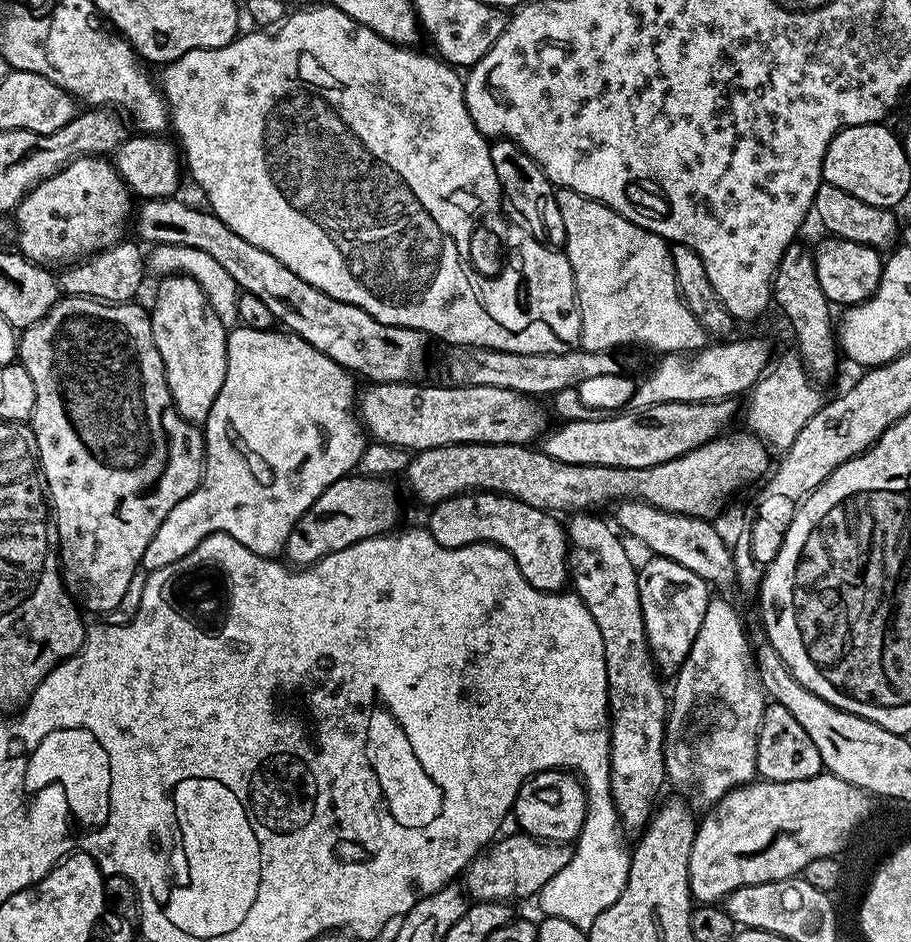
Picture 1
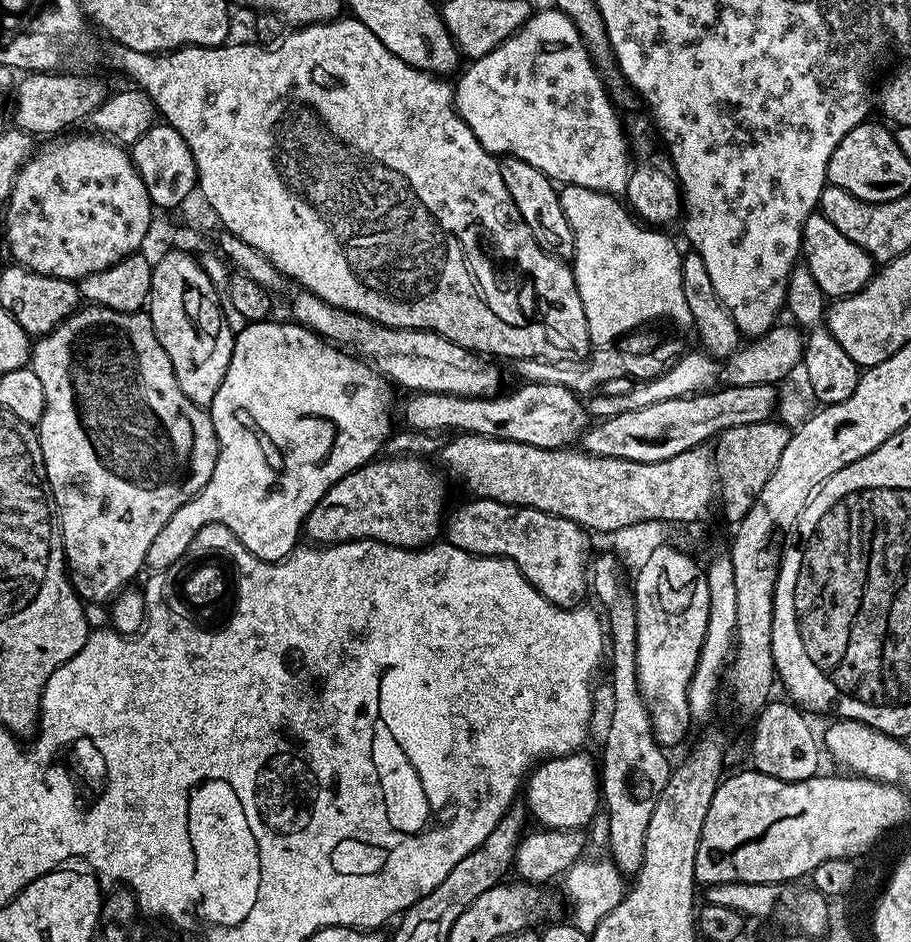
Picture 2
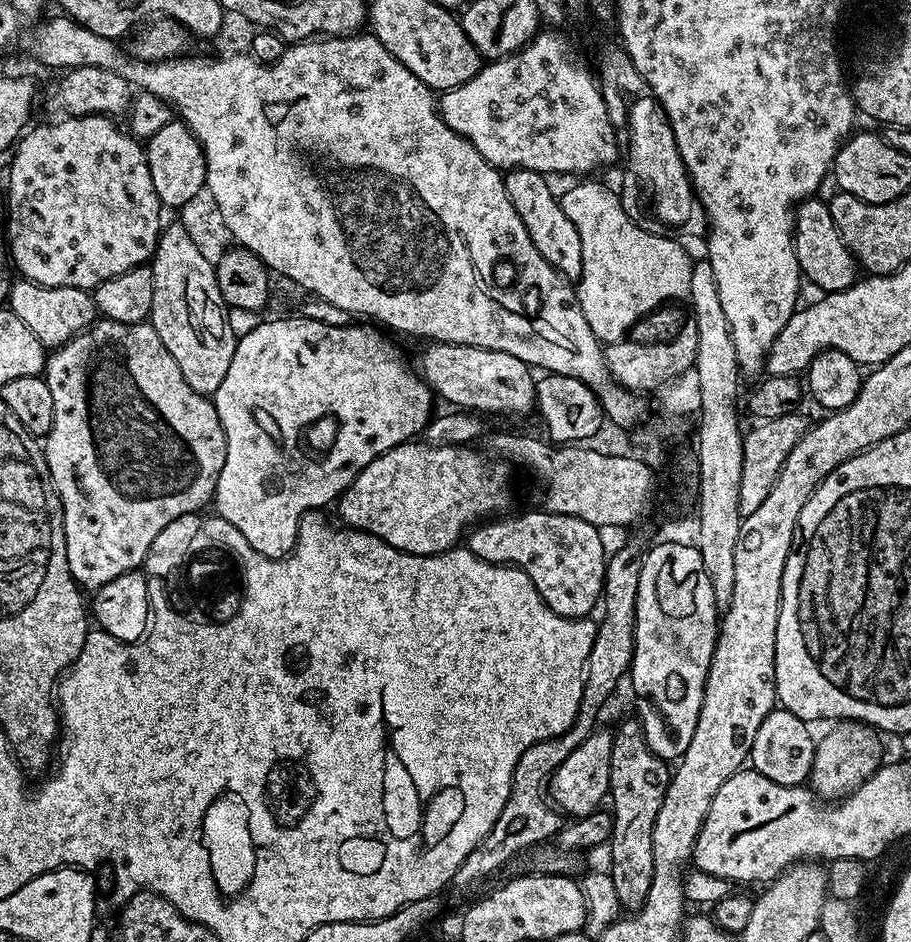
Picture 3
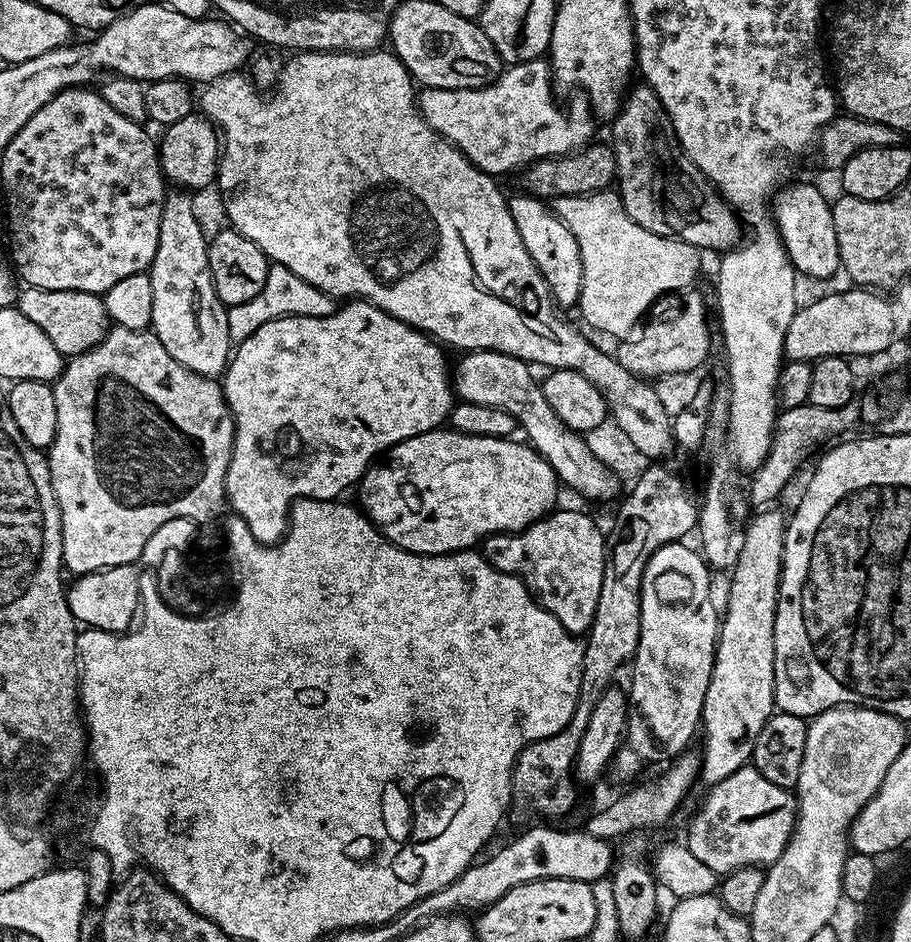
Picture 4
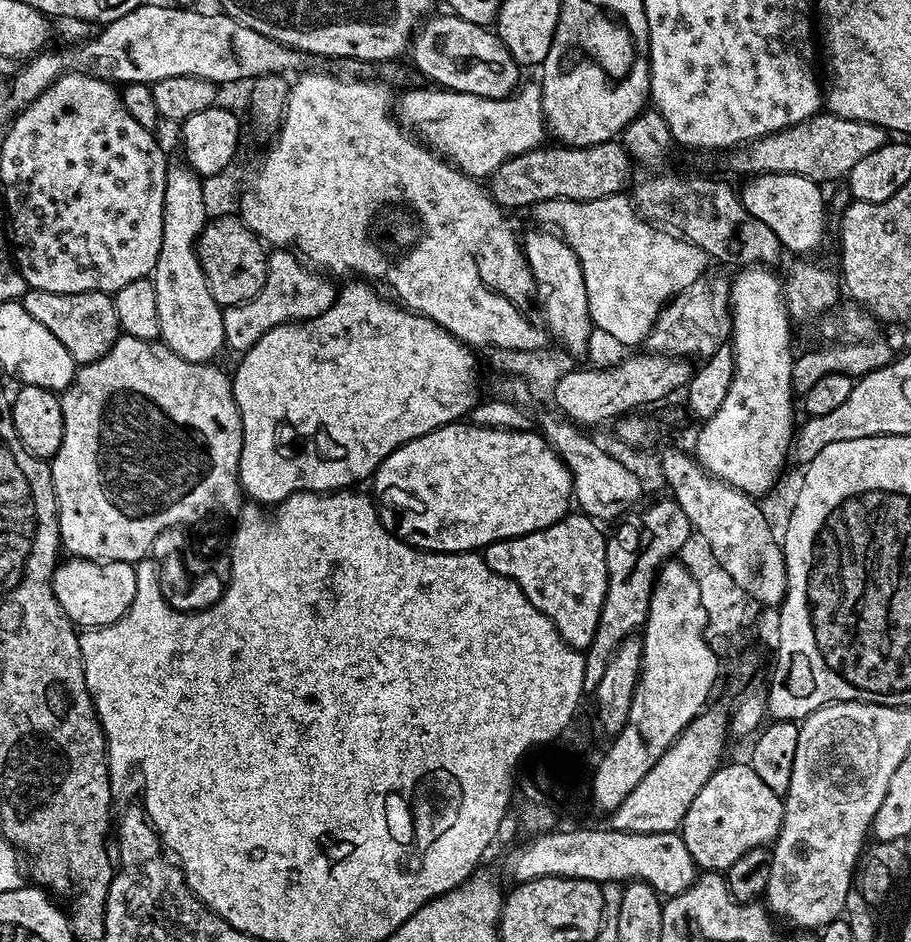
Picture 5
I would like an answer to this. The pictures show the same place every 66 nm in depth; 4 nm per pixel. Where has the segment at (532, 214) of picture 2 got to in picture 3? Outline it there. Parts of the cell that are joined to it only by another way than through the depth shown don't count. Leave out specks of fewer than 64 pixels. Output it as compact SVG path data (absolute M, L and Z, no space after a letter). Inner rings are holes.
M513 168L503 173L506 194L510 202L514 202L514 210L518 210L518 218L522 218L522 226L526 226L526 234L530 234L530 242L538 246L538 254L550 262L555 272L559 272L569 282L579 281L582 274L582 238L578 230L574 230L574 222L566 218L557 193L552 193L548 185L549 177L542 172Z

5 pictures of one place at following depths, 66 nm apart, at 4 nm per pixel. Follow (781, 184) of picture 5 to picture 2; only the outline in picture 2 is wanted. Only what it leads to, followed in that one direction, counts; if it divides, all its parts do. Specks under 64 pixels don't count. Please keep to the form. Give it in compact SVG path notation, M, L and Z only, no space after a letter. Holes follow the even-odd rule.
M819 210L808 216L804 223L802 260L810 274L814 274L814 282L818 282L828 298L858 294L858 290L865 288L874 275L874 261L870 253L862 250L862 246L854 246L854 242L843 236L834 227L834 222L827 220Z

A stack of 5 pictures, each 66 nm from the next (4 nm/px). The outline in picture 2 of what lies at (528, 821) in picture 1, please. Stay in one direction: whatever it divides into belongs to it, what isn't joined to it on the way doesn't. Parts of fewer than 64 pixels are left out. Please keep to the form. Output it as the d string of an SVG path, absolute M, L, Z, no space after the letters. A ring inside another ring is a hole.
M581 750L579 752L572 752L568 756L561 756L559 758L548 758L545 759L543 762L537 763L535 767L531 769L530 775L527 777L526 780L526 787L523 789L522 796L525 796L528 799L528 808L527 811L530 813L532 811L532 816L534 819L537 820L537 825L543 826L545 829L549 828L575 828L577 830L584 830L587 829L587 824L591 822L592 819L596 816L596 811L599 813L602 808L602 789L600 786L600 770L595 759L592 760L590 757L587 756L587 751Z

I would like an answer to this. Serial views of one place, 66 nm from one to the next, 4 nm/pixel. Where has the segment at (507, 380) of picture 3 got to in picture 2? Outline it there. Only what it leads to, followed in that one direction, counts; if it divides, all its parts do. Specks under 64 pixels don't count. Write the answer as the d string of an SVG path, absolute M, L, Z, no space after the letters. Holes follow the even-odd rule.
M307 290L297 291L292 300L291 319L371 364L393 385L409 388L409 393L437 392L447 396L482 398L501 391L500 372L491 359L442 338L442 334L421 328L391 328L345 308L336 308Z

